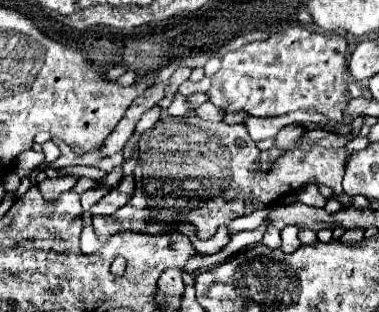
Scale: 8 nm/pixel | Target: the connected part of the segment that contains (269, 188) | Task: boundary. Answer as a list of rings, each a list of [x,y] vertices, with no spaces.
[[[209,121],[209,137],[217,137],[217,141],[221,141],[221,145],[225,145],[225,153],[229,153],[229,181],[221,181],[221,185],[213,185],[213,189],[209,189],[209,193],[205,193],[205,189],[193,189],[193,193],[189,193],[189,177],[185,177],[185,181],[177,181],[177,177],[173,177],[173,181],[157,181],[157,177],[145,177],[145,169],[135,169],[133,177],[135,177],[135,193],[129,199],[127,205],[141,209],[141,217],[143,211],[165,211],[165,209],[175,209],[177,215],[181,215],[183,219],[191,221],[197,230],[197,236],[201,240],[211,238],[223,225],[229,225],[231,219],[235,217],[245,217],[251,215],[255,211],[255,197],[257,197],[257,209],[261,207],[269,207],[273,203],[277,203],[281,197],[297,193],[301,187],[309,185],[313,179],[317,179],[317,185],[327,185],[335,191],[335,195],[339,195],[342,188],[343,173],[345,173],[345,149],[321,149],[319,145],[313,145],[311,151],[299,151],[297,143],[301,141],[301,135],[305,133],[305,129],[301,125],[287,125],[279,131],[279,135],[275,137],[275,145],[277,147],[289,147],[289,153],[279,157],[273,165],[273,169],[269,173],[259,173],[255,171],[257,167],[257,159],[259,159],[259,149],[255,147],[253,139],[247,133],[247,127],[241,125],[227,125],[225,121],[213,123]]]

